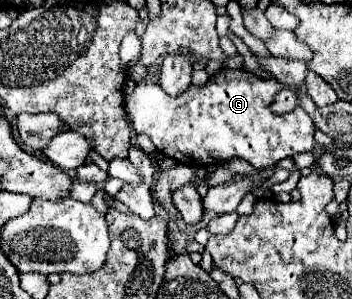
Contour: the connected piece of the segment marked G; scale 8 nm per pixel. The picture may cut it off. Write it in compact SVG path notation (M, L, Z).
M244 68L220 69L208 83L190 85L176 97L170 97L160 83L144 79L136 83L126 111L136 133L148 135L160 153L180 163L208 167L240 157L254 169L264 169L276 165L284 157L312 151L316 145L316 127L304 111L278 115L270 109L280 89L282 83L276 79L260 79Z

